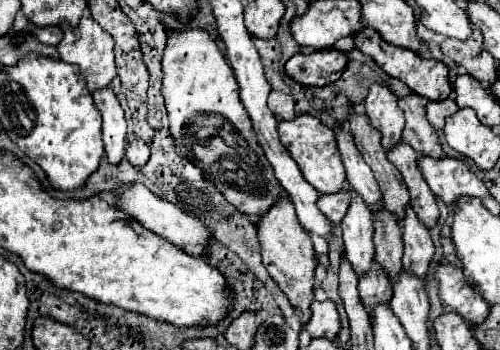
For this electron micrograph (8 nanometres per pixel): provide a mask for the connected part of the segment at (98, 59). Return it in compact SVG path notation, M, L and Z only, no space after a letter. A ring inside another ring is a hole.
M81 18L81 22L77 24L77 28L71 28L67 22L59 26L43 26L43 28L35 28L35 26L27 26L27 32L35 34L35 38L39 38L39 42L43 44L49 44L49 46L57 46L57 52L59 52L59 58L63 62L69 62L69 64L77 64L79 66L79 72L83 74L85 82L87 82L87 88L93 92L93 90L99 90L103 86L109 86L111 80L115 78L115 56L113 56L113 38L109 32L105 32L95 20L91 18Z

